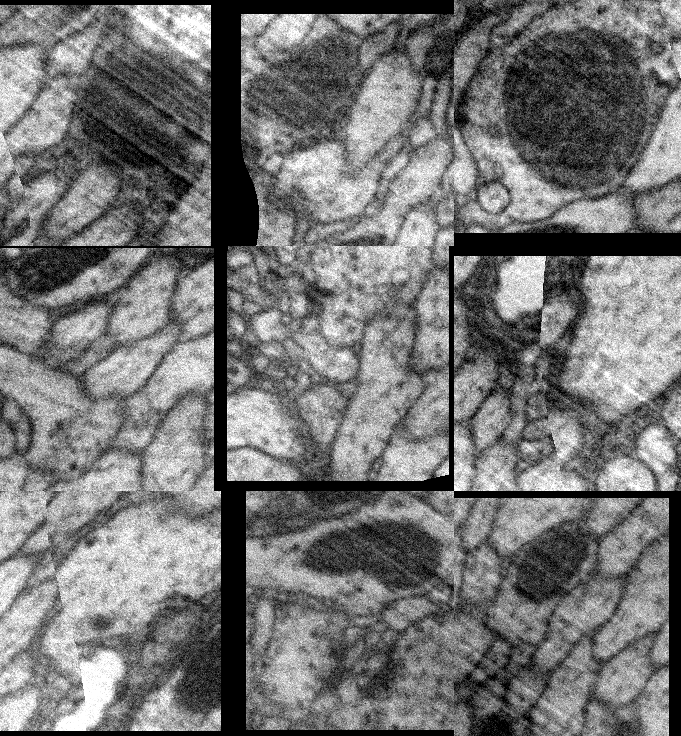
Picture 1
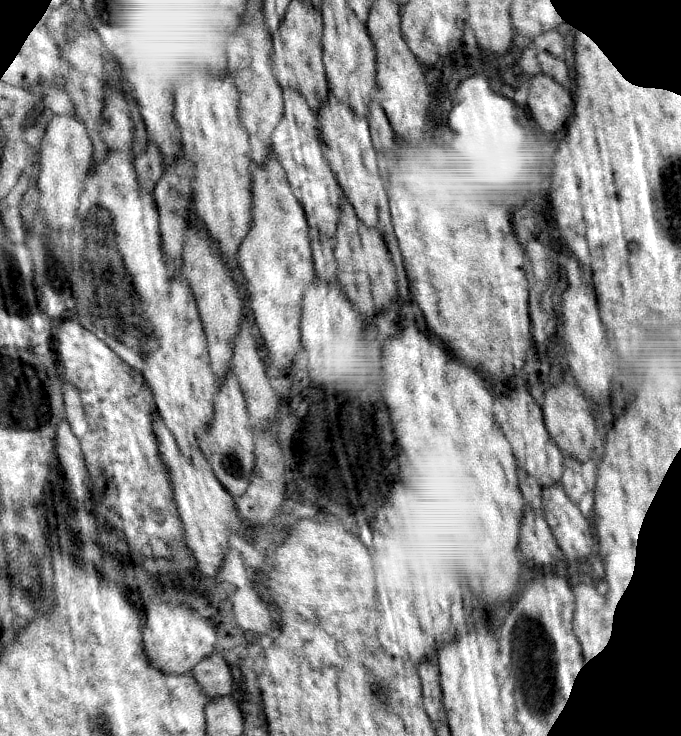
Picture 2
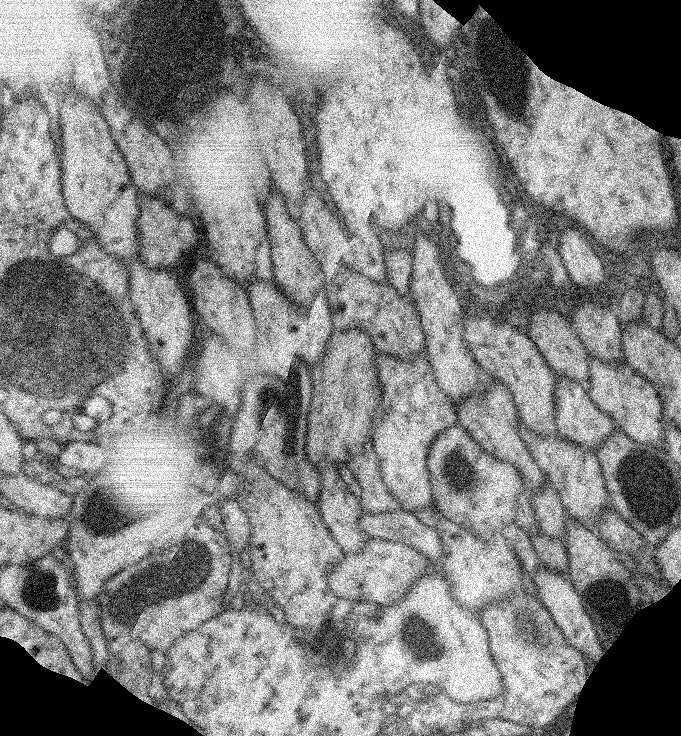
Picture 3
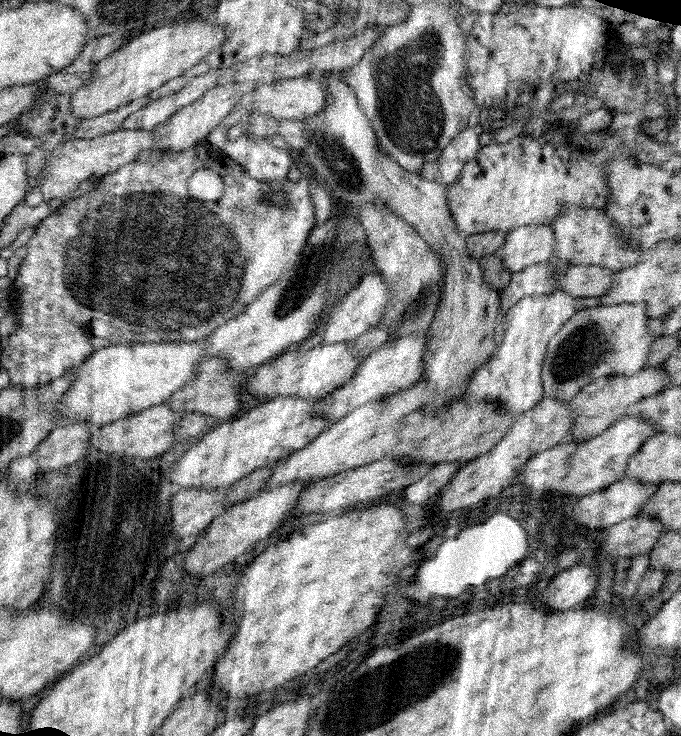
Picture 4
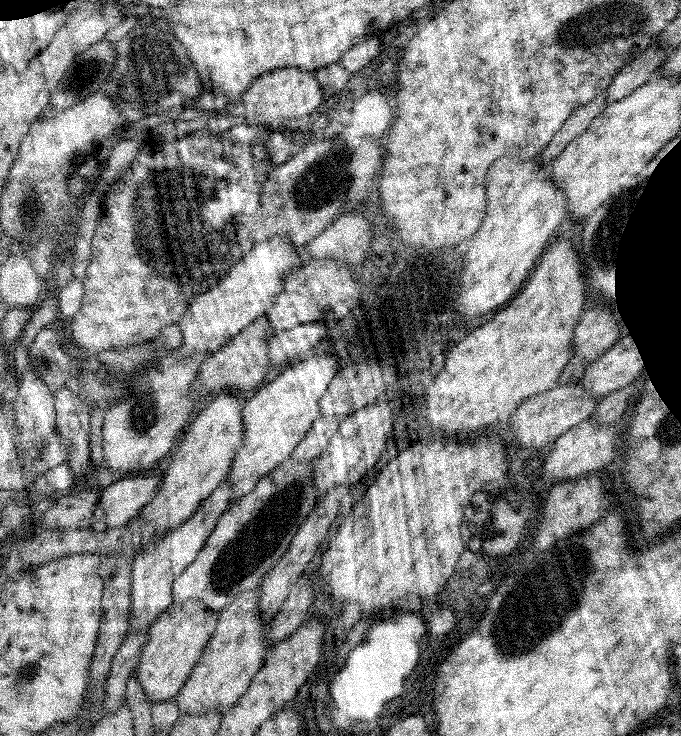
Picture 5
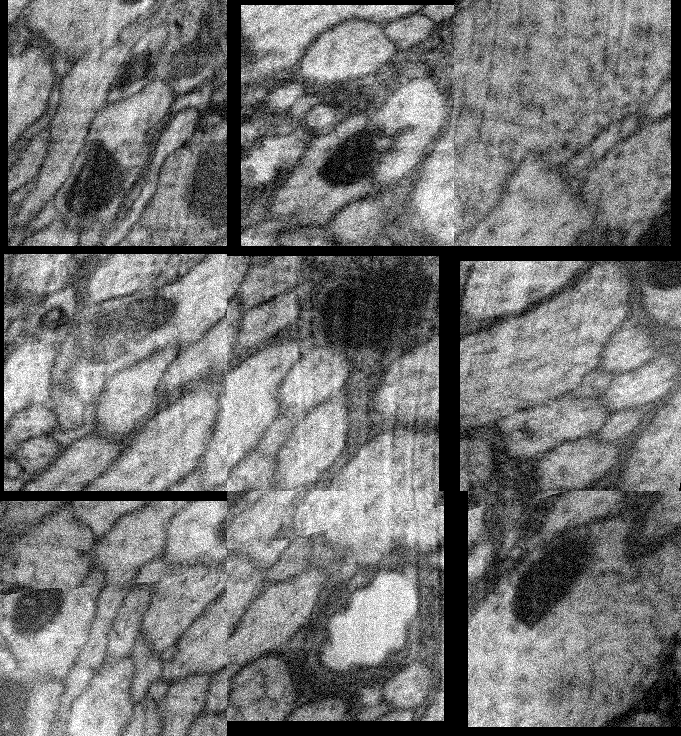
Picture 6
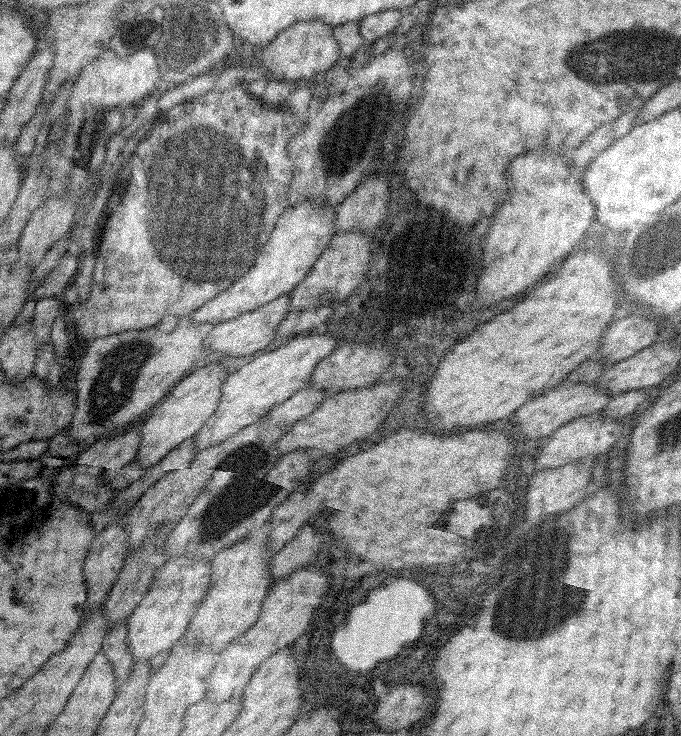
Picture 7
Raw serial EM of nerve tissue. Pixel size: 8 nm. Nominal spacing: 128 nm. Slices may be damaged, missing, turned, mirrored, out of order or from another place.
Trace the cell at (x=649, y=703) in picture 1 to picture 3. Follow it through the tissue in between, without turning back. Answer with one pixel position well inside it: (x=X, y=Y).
(x=631, y=401)

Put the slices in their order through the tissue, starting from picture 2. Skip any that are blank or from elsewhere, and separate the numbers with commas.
2, 6, 5, 7, 1, 4, 3

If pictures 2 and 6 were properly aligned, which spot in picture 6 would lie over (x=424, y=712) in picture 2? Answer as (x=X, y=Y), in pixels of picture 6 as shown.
(x=572, y=153)

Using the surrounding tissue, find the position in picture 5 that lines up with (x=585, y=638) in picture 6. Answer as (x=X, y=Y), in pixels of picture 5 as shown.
(x=576, y=672)

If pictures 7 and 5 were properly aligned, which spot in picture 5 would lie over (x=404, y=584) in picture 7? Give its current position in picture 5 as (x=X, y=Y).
(x=413, y=591)

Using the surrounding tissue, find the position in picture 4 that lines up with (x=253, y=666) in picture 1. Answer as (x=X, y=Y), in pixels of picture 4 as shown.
(x=552, y=2)

